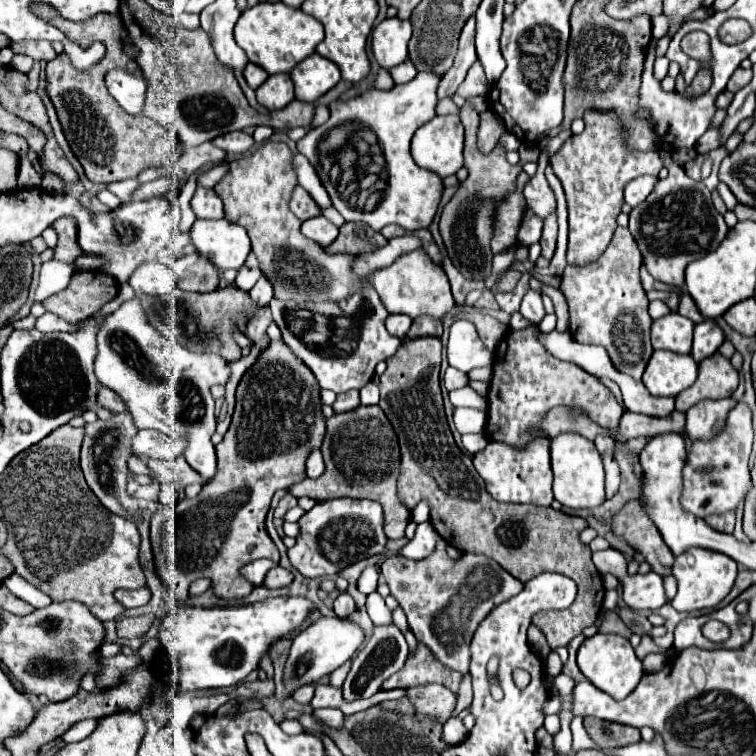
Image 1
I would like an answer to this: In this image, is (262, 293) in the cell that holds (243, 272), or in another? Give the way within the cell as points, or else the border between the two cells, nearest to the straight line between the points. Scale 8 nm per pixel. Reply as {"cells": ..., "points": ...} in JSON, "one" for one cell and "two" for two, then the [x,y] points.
{"cells":"two","points":[[249,292],[254,288],[254,285],[256,285],[256,283],[259,281],[259,278],[261,278],[263,274]]}

